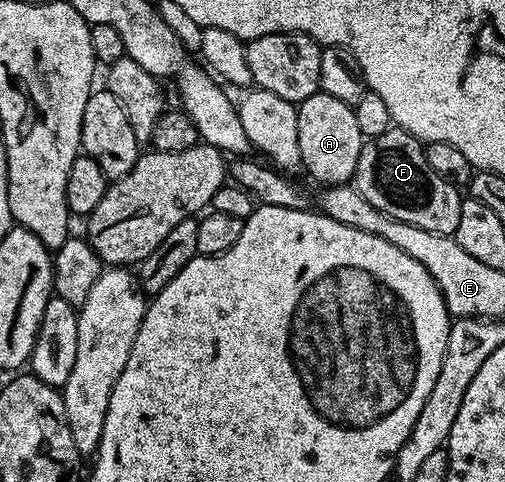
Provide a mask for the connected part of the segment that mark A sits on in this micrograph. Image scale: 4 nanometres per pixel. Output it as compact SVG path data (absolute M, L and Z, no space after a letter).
M317 91L305 101L299 102L296 114L303 172L321 181L324 187L349 184L356 176L358 155L366 140L358 131L358 119L354 119L353 106L342 103L342 99L334 99L334 95Z

